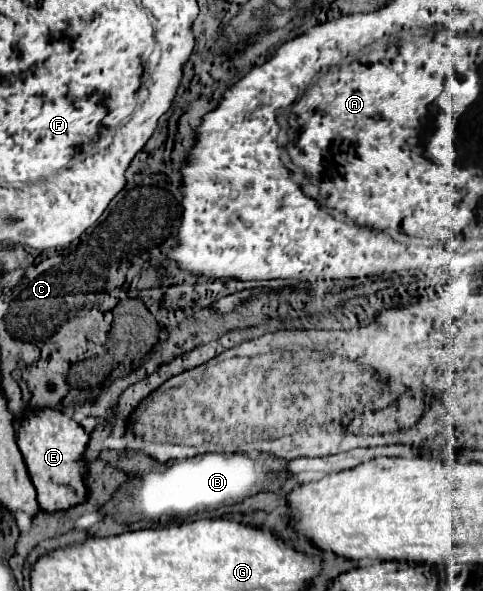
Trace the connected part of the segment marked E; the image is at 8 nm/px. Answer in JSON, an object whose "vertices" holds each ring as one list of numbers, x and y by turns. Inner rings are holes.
{"vertices":[[28,407,20,421,16,441,28,467,30,479,38,491,38,505,42,509,46,511,68,509,84,501,86,485,82,477,86,475,86,463,80,457,84,455,88,433,82,429,82,425,78,425,60,409]]}

